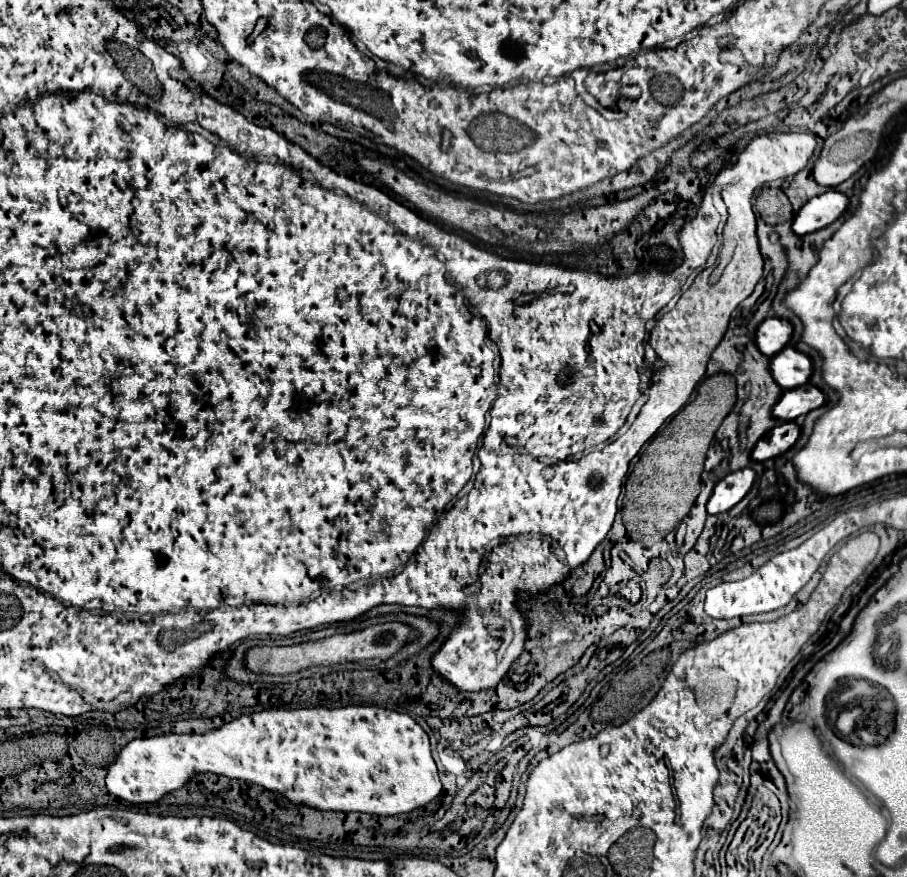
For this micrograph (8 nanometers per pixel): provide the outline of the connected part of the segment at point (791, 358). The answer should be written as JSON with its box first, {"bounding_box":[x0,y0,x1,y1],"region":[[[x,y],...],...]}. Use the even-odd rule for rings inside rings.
{"bounding_box":[770,346,812,388],"region":[[[786,346],[784,350],[780,350],[772,362],[770,362],[770,370],[774,380],[782,386],[782,388],[796,388],[802,386],[810,380],[812,376],[812,358],[806,356],[804,352]]]}

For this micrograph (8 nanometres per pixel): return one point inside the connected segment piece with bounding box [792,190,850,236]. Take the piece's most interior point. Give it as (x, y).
(822, 210)

